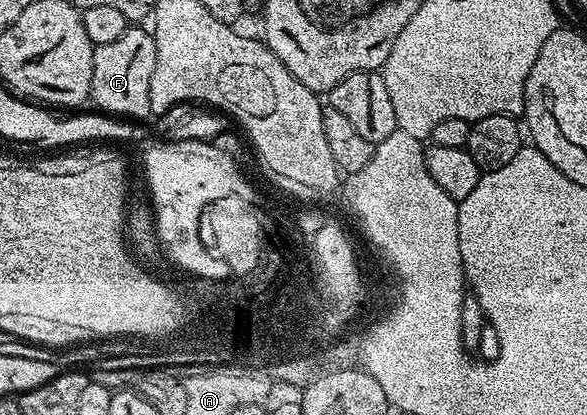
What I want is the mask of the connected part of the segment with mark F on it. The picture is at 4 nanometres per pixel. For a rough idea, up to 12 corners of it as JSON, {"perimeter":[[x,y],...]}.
{"perimeter":[[150,29],[95,47],[90,101],[150,119],[157,64]]}

